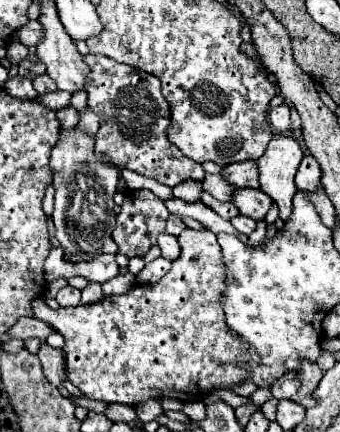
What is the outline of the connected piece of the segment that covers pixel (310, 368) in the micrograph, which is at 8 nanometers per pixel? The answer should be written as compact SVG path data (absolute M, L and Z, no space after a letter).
M303 361L299 371L295 371L295 375L283 375L279 377L271 391L275 399L291 399L303 407L311 407L315 405L313 401L313 391L319 385L319 379L323 377L323 371L319 369L317 363L307 363Z

